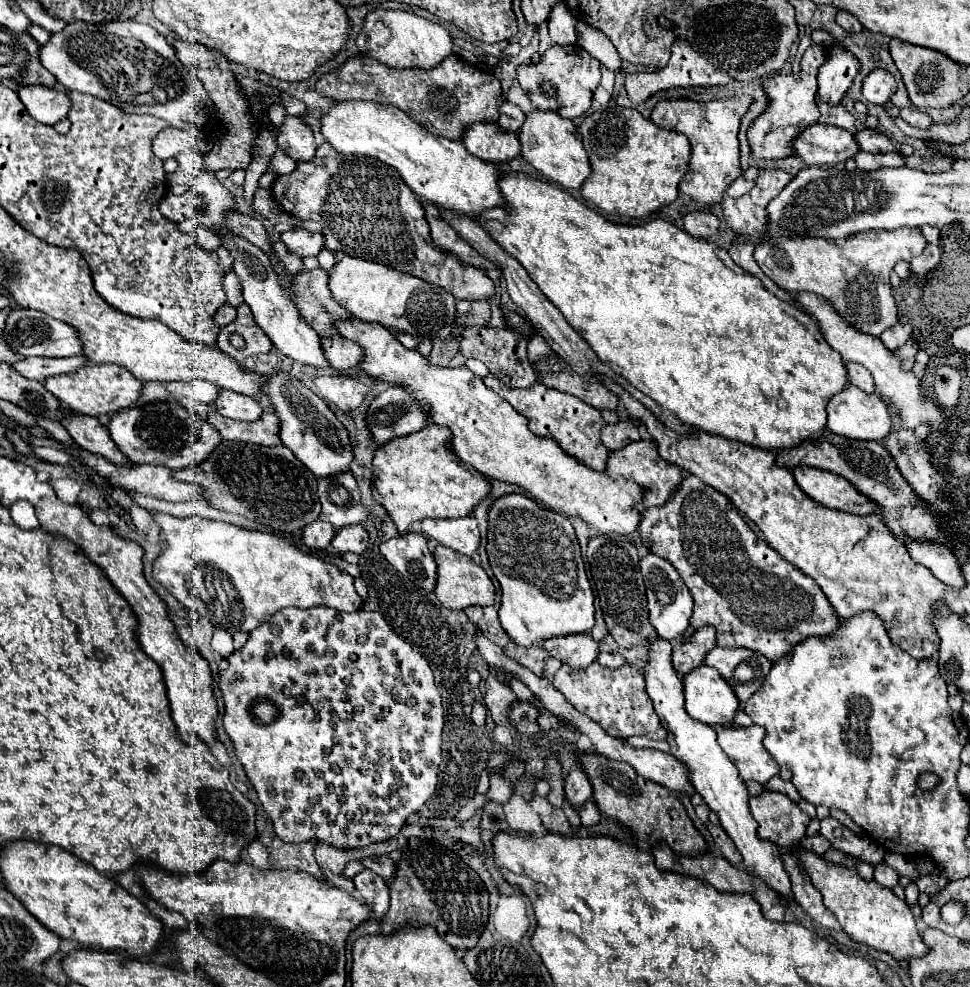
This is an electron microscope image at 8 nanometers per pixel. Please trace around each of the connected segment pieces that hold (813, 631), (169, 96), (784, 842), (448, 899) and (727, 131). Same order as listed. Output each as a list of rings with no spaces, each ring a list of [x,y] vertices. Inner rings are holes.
[[[685,471],[665,505],[643,511],[639,535],[641,543],[667,559],[689,587],[695,601],[689,625],[713,625],[719,647],[753,649],[775,663],[803,639],[827,637],[841,625],[817,583],[759,539],[735,505],[697,475]]]
[[[131,19],[105,25],[71,21],[39,47],[39,59],[65,89],[99,97],[125,113],[155,115],[185,131],[217,121],[215,105],[203,83],[183,67],[167,39],[149,25]]]
[[[763,791],[749,799],[749,811],[759,823],[757,835],[779,847],[793,847],[805,837],[809,817],[783,793]]]
[[[411,837],[389,889],[391,907],[381,923],[385,935],[393,935],[403,927],[433,927],[453,949],[467,951],[475,947],[487,925],[489,891],[483,881],[455,851],[435,841]]]
[[[733,95],[725,99],[695,101],[695,99],[669,99],[655,105],[651,111],[651,121],[663,129],[673,129],[683,133],[691,143],[689,169],[681,179],[679,189],[699,203],[721,203],[727,185],[731,185],[739,175],[739,121],[747,113],[755,99],[751,95]]]

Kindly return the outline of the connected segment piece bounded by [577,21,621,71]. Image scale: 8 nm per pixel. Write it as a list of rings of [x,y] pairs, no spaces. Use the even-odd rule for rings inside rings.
[[[579,21],[577,23],[577,43],[589,53],[593,55],[597,61],[601,61],[607,69],[611,71],[621,71],[621,57],[615,51],[613,43],[607,41],[605,35],[601,35],[599,29],[591,27],[589,23]]]

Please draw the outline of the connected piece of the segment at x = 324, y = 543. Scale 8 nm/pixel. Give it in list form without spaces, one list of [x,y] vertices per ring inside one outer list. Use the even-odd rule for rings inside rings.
[[[317,519],[315,523],[303,527],[303,543],[307,547],[327,549],[331,545],[333,537],[335,537],[335,527],[331,527],[331,523],[325,523],[321,519]]]

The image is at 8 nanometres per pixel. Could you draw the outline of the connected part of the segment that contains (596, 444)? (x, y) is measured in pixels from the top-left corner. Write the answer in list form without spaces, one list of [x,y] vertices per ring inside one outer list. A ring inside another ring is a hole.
[[[487,375],[483,381],[485,381],[487,387],[495,387],[497,395],[501,395],[521,415],[525,415],[529,419],[529,429],[535,435],[555,437],[559,441],[559,445],[569,455],[573,455],[581,463],[587,463],[595,471],[605,471],[609,449],[603,447],[601,439],[599,439],[599,433],[605,425],[599,409],[595,409],[595,407],[591,407],[591,405],[587,405],[587,403],[583,403],[583,401],[579,401],[579,399],[567,395],[567,393],[561,393],[557,389],[549,389],[541,383],[533,383],[531,387],[525,387],[525,389],[513,389],[513,387],[499,389],[499,379],[495,379],[495,375]]]

